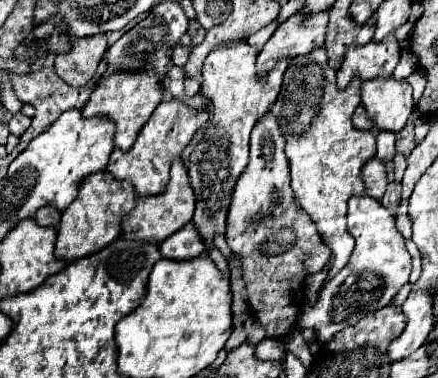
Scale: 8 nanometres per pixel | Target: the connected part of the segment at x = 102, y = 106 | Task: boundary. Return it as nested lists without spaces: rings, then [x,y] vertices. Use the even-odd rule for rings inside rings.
[[[153,70],[141,72],[141,74],[109,74],[93,92],[87,102],[87,106],[81,110],[83,118],[109,118],[115,122],[115,138],[113,144],[119,150],[131,150],[139,130],[149,120],[151,112],[157,108],[157,104],[163,100],[163,90],[159,86],[157,76]]]

